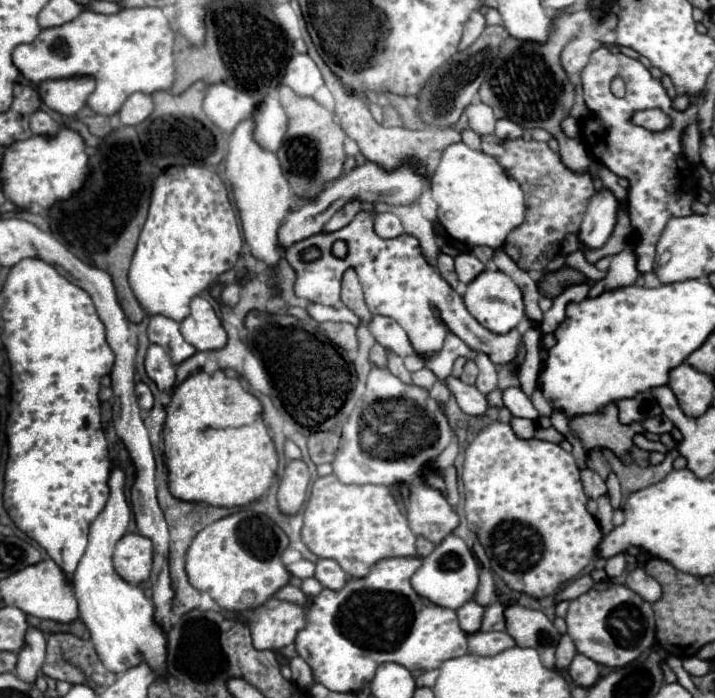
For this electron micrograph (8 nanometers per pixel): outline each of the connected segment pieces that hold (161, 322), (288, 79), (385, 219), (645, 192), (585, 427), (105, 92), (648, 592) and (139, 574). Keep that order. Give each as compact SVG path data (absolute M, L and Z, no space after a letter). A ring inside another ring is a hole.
M163 315L151 317L149 341L155 345L161 345L171 355L171 361L175 365L183 363L185 359L189 359L195 353L195 347L183 339L183 335L179 331L179 323L169 317L163 317Z
M297 53L291 57L291 61L287 65L283 83L289 85L297 95L313 97L317 93L317 89L323 87L323 77L321 77L319 67L315 65L315 61L309 55Z
M379 213L375 215L375 233L381 239L393 239L403 233L403 225L397 215L393 213Z
M599 47L591 53L591 59L587 67L583 69L583 97L587 107L593 111L593 117L583 121L581 125L581 137L585 143L589 143L595 159L603 161L613 173L619 177L629 179L629 217L631 225L639 233L637 243L637 267L641 273L653 271L653 255L655 245L659 241L659 235L669 221L669 217L683 217L691 215L691 203L695 197L691 193L679 193L681 181L679 181L679 161L683 157L681 149L681 133L687 127L687 121L693 121L697 117L697 107L689 105L691 99L687 95L673 99L667 97L661 81L658 79L658 69L651 67L650 72L641 65L641 61L625 57L621 53L611 53L607 47ZM651 74L653 77L651 77ZM615 77L621 77L627 85L627 93L623 99L617 99L611 93L611 81ZM659 107L665 115L669 115L671 125L663 131L649 131L645 127L633 125L631 117L637 111ZM687 109L687 111L685 111Z
M609 403L591 415L577 415L569 421L569 425L577 433L587 451L593 447L607 447L615 451L621 459L627 459L635 433L645 433L645 437L651 441L660 440L659 435L643 431L641 423L619 423L617 403Z
M159 7L121 9L113 15L83 11L73 21L43 29L35 43L19 45L13 51L13 63L21 75L35 85L47 79L95 79L97 89L89 97L87 107L97 115L111 117L121 109L125 99L137 91L151 95L171 89L175 71L173 33L169 19ZM93 101L97 101L97 105Z
M633 569L627 575L627 587L631 587L631 591L635 591L639 597L647 599L649 603L655 603L661 597L661 587L655 579L651 579L651 575L647 575L643 569Z
M139 533L123 535L113 553L115 571L131 585L139 585L149 579L153 563L151 559L153 559L153 543Z

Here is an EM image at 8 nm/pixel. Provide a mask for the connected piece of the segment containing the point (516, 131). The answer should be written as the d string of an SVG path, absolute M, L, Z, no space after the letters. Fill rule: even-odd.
M499 119L495 125L495 135L499 139L519 139L523 135L523 129L509 119Z

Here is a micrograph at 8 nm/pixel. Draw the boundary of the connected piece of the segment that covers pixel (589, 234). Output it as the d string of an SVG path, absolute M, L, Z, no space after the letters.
M609 189L597 191L591 197L579 229L579 239L589 249L597 249L609 239L617 221L617 209L619 209L619 201Z

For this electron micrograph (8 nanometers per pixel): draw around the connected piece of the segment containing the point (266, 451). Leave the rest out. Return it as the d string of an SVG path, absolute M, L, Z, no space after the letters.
M199 371L175 387L167 407L163 443L169 469L169 491L175 495L175 499L189 503L207 503L211 507L245 507L267 493L277 471L277 451L269 437L269 429L263 423L259 399L241 385L239 377L231 379L223 371L215 371L213 375Z

